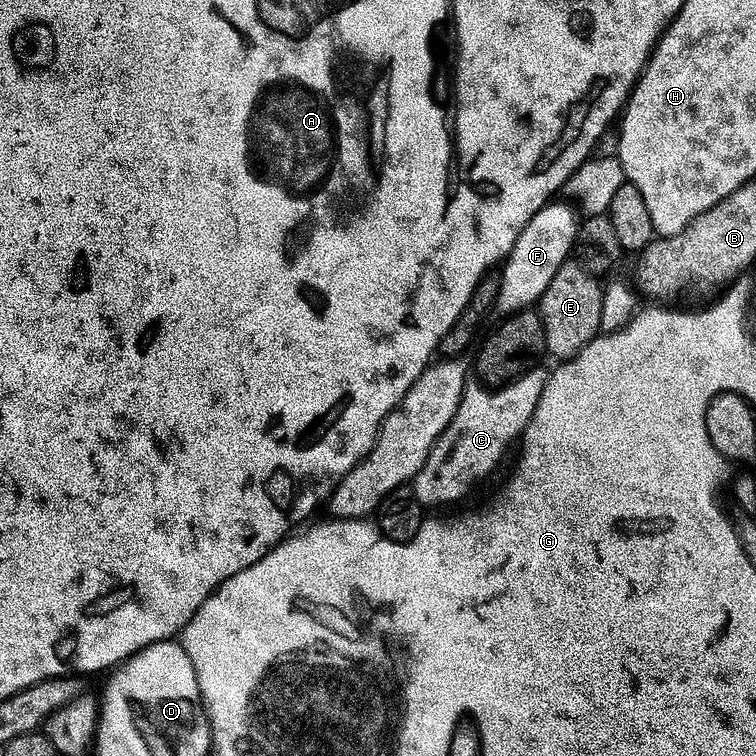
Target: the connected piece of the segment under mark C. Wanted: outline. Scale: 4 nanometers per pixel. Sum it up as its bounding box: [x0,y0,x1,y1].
[414,366,549,509]

